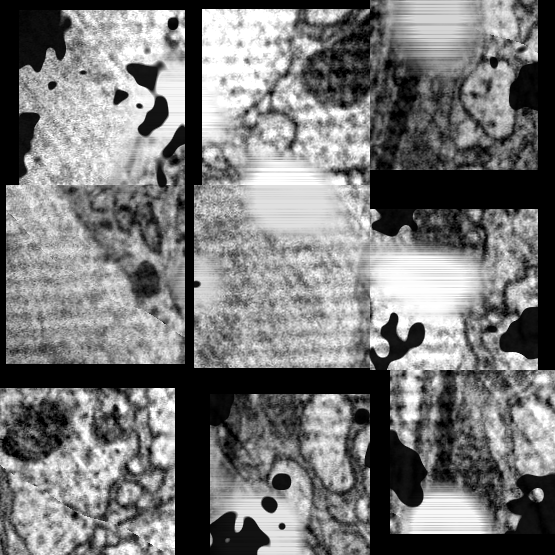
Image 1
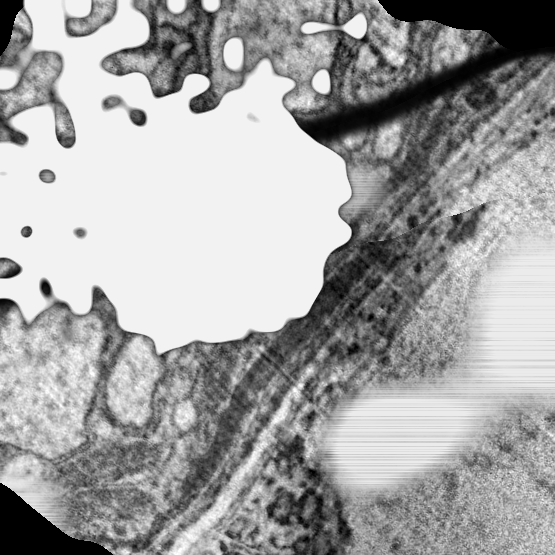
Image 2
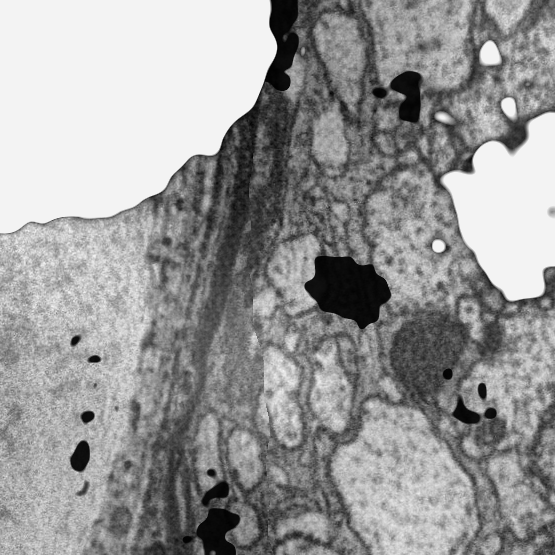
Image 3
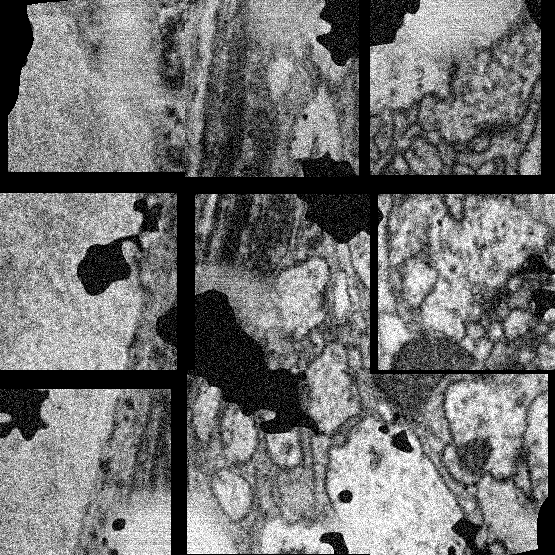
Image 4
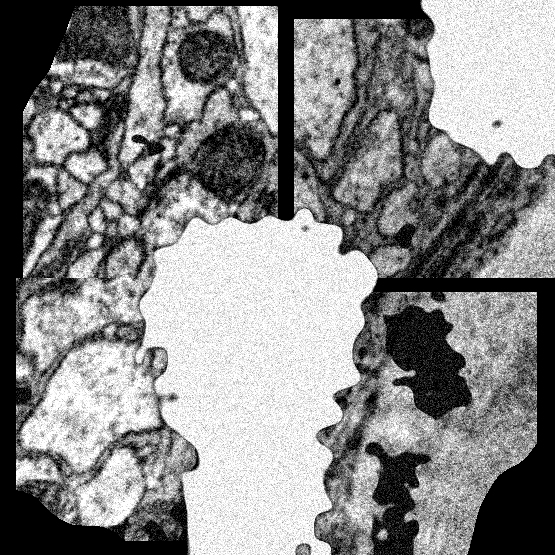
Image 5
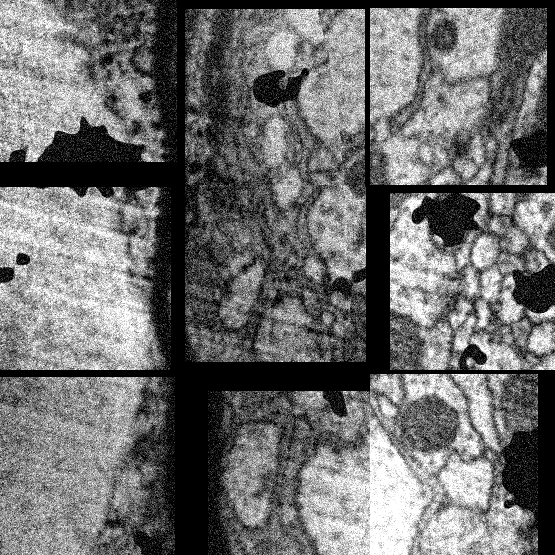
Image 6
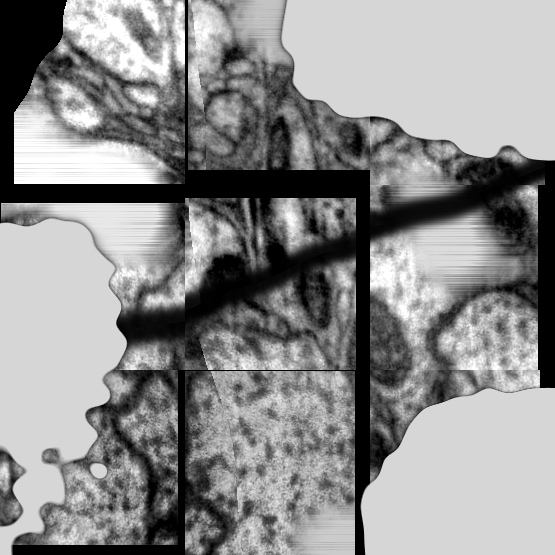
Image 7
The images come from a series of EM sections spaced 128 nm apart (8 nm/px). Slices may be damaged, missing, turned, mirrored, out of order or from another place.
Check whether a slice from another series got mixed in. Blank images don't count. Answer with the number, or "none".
7

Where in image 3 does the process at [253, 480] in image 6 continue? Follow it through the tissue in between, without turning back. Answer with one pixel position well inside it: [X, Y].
[277, 378]

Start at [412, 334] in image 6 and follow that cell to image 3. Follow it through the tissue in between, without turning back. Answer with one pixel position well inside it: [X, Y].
[431, 357]

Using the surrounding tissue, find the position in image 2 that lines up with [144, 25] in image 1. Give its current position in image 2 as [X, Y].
[485, 255]

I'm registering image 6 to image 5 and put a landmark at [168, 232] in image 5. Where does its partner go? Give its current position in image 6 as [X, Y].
[422, 258]

